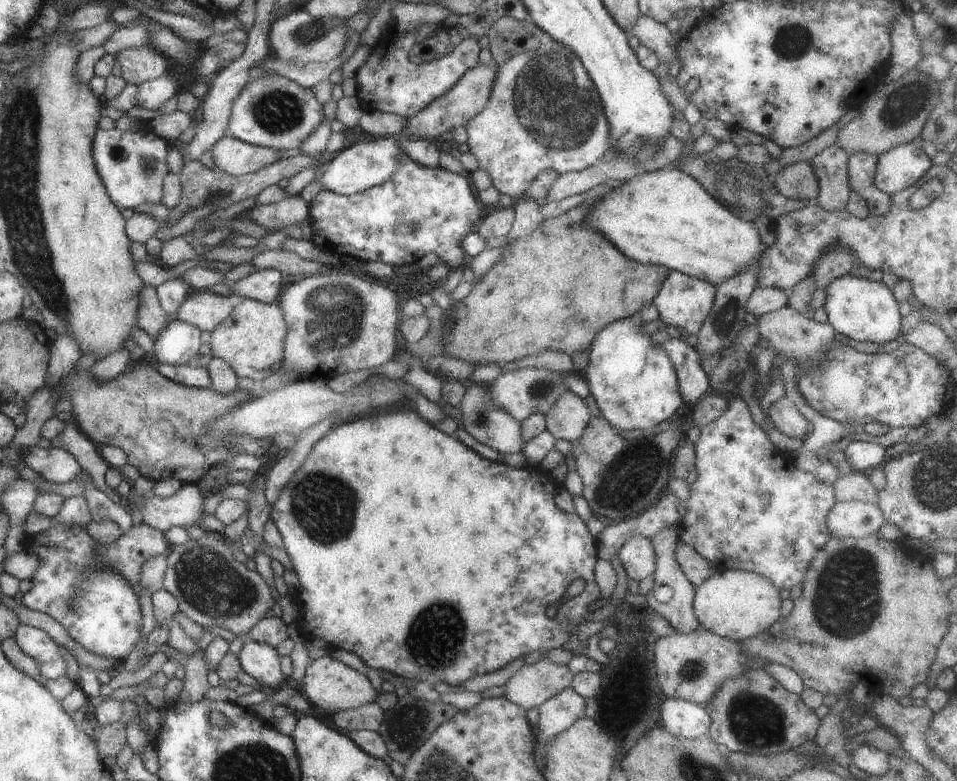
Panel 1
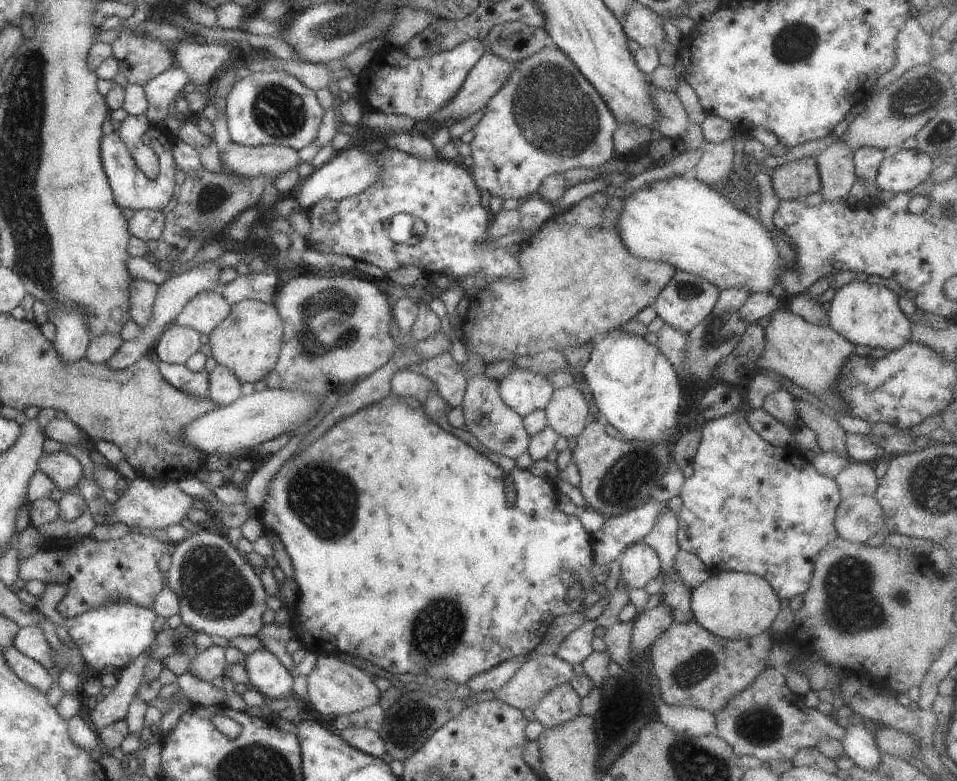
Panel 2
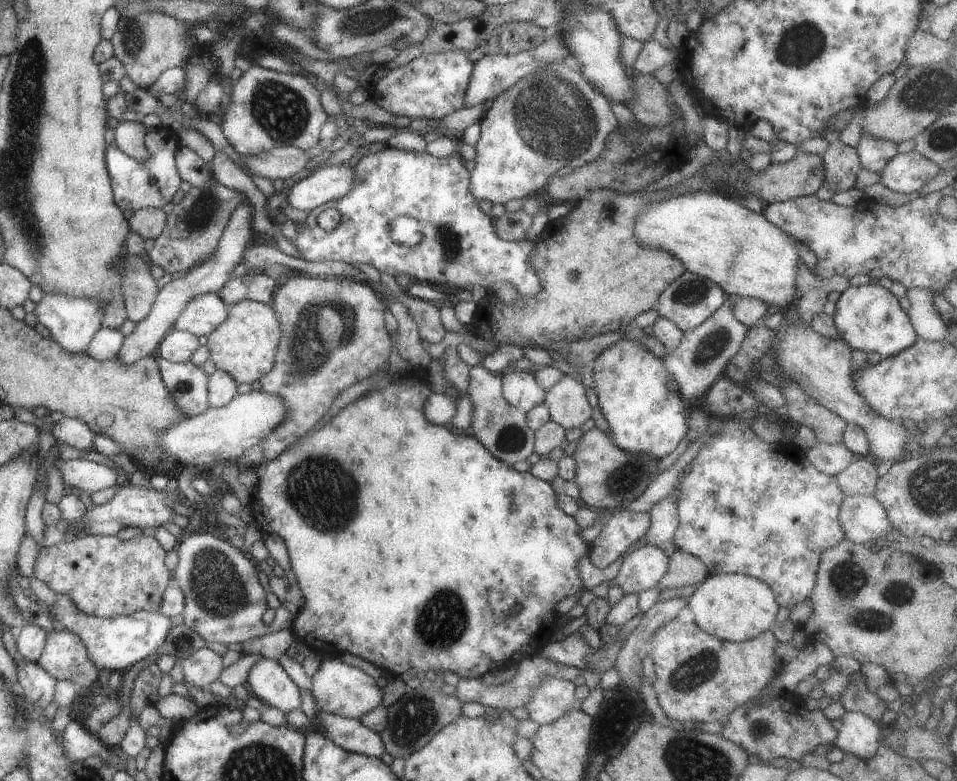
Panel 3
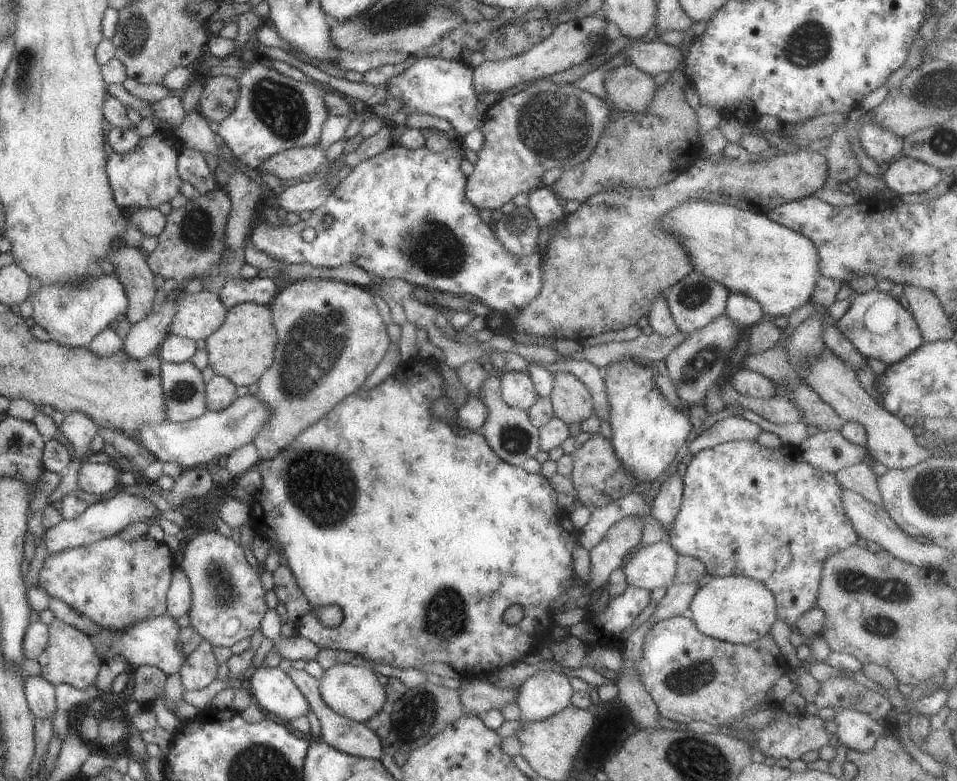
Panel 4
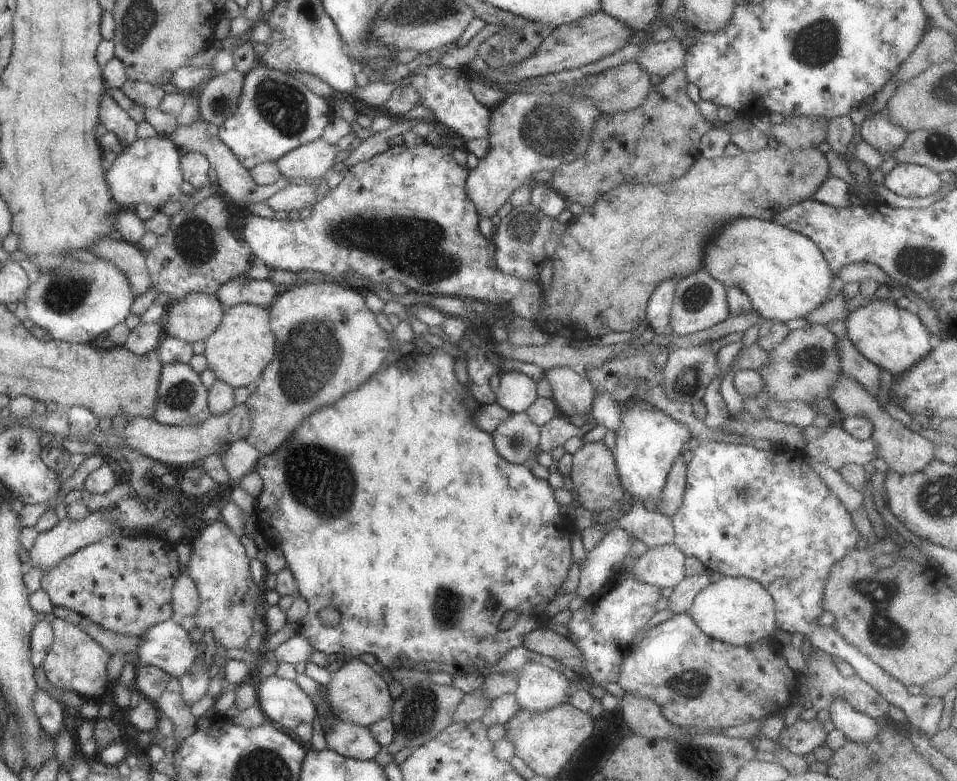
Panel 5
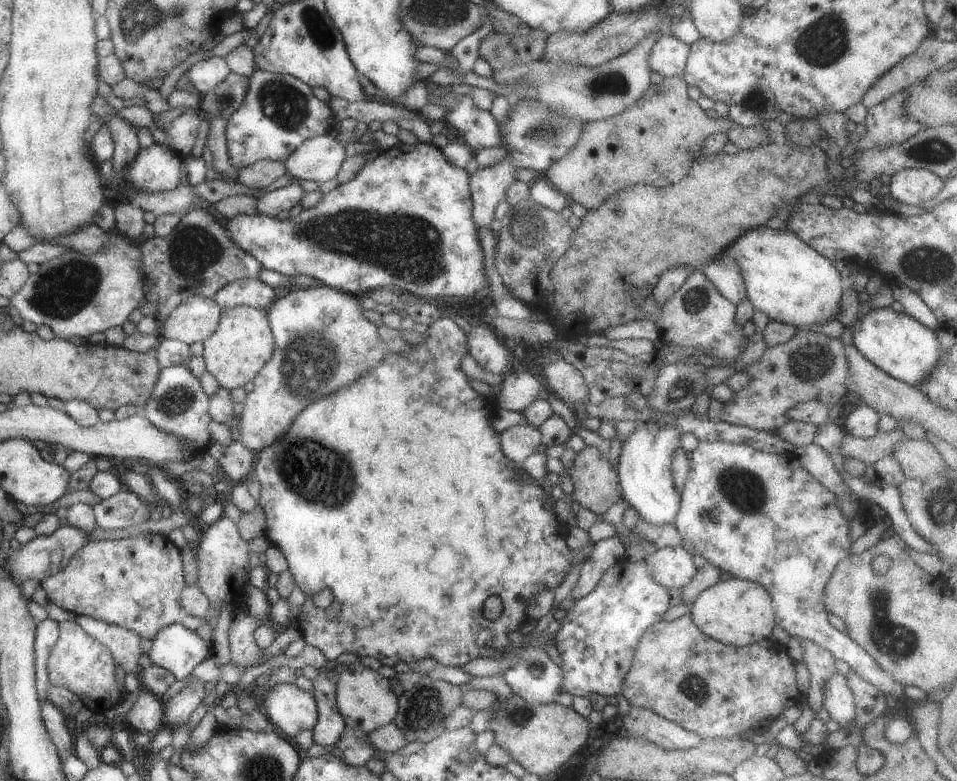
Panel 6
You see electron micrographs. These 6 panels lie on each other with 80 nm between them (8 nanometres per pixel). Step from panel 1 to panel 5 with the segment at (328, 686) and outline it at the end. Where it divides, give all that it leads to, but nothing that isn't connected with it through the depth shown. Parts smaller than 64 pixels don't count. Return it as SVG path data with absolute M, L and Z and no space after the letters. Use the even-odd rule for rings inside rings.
M357 659L349 662L346 660L339 669L330 674L329 681L324 687L330 712L337 719L362 727L368 727L387 715L393 702L382 672L373 670Z

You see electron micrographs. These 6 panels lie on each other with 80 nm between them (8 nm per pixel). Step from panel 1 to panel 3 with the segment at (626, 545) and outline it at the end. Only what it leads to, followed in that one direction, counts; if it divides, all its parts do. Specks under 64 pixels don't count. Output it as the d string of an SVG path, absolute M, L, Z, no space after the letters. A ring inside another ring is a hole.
M641 544L627 552L612 582L625 593L647 590L665 574L668 558L660 548Z

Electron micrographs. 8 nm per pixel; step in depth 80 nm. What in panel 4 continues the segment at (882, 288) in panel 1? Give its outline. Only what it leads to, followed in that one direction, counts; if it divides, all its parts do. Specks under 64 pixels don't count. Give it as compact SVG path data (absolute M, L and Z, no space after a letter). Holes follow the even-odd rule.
M877 289L853 291L848 300L849 307L836 321L836 327L865 359L875 358L887 366L912 353L923 342L911 313L903 309L890 293Z

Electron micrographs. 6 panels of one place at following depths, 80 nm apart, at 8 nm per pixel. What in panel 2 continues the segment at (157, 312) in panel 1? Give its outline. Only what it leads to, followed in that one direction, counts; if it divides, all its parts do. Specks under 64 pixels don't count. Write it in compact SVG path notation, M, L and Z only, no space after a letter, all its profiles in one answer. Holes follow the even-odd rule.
M132 278L128 288L128 315L139 327L148 323L157 289L150 281Z

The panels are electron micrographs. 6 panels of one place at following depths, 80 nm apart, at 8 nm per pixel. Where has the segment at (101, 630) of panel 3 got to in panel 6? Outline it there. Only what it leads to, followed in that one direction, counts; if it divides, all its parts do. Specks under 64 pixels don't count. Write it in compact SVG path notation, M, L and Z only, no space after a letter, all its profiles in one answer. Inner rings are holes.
M180 622L164 626L150 638L147 658L151 665L168 670L176 680L185 680L196 664L211 656L211 641L202 640Z

